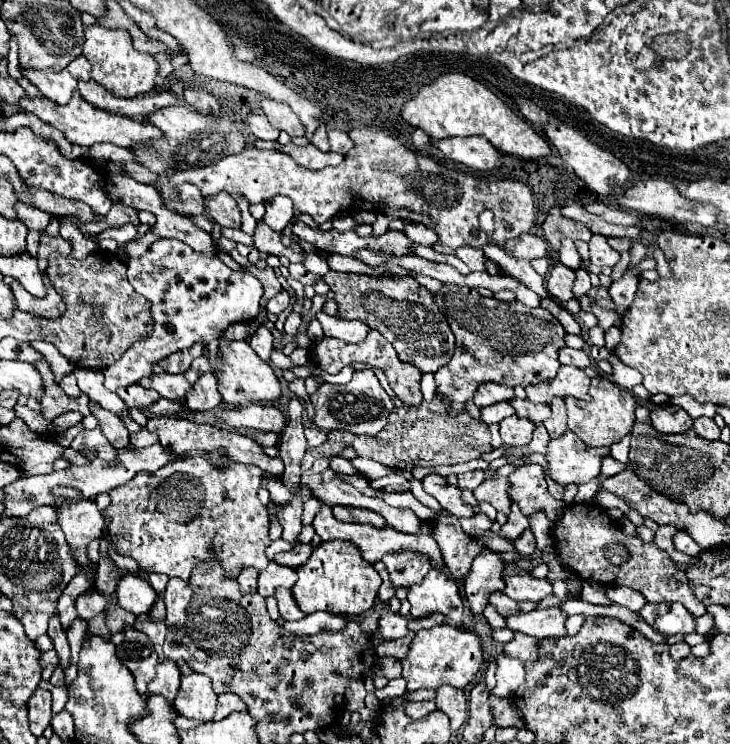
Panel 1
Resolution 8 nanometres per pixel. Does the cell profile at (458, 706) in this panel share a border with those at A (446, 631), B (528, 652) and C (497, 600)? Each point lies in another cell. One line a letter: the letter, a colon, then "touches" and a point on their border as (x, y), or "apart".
A: touches (450, 685)
B: apart
C: apart

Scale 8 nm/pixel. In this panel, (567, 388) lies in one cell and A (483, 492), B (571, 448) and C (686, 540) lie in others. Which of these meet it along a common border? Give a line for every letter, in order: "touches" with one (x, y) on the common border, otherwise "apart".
A: apart
B: apart
C: apart

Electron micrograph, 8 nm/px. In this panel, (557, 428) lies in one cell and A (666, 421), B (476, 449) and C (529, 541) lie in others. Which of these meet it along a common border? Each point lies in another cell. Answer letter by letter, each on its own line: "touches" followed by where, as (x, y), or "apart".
A: apart
B: apart
C: apart

